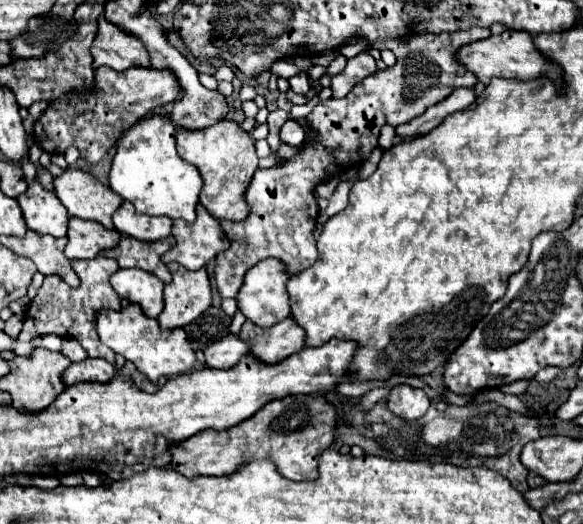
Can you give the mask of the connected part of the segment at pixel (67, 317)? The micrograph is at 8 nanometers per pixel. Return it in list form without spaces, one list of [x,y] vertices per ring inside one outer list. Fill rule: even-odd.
[[[95,257],[89,261],[73,261],[73,269],[81,279],[81,285],[77,289],[69,287],[59,275],[45,277],[37,297],[31,301],[27,313],[23,315],[25,329],[19,333],[17,339],[31,341],[33,337],[43,335],[43,333],[57,333],[61,337],[75,337],[87,351],[93,351],[95,355],[101,357],[101,353],[97,353],[97,351],[101,351],[101,343],[91,343],[91,331],[95,329],[95,317],[101,309],[122,309],[121,299],[109,283],[109,277],[119,269],[119,265],[115,259]],[[55,295],[57,295],[57,299],[55,299]]]

